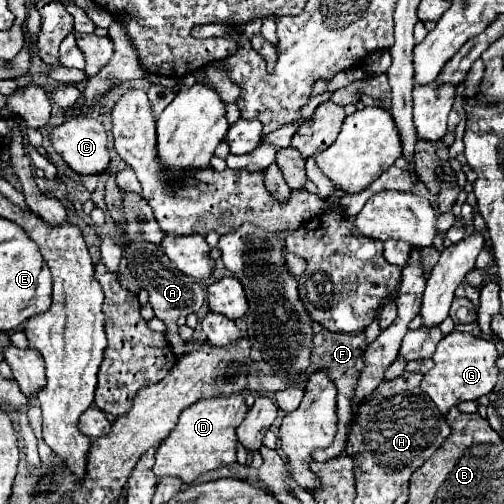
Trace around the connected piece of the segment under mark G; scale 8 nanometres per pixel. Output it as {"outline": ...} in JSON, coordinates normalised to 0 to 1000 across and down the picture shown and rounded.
{"outline":[[[895,659],[875,671],[863,702],[855,706],[863,726],[839,746],[835,770],[855,786],[875,821],[887,821],[891,810],[923,794],[950,794],[970,782],[986,758],[986,690],[974,675],[942,671],[935,663]]]}

